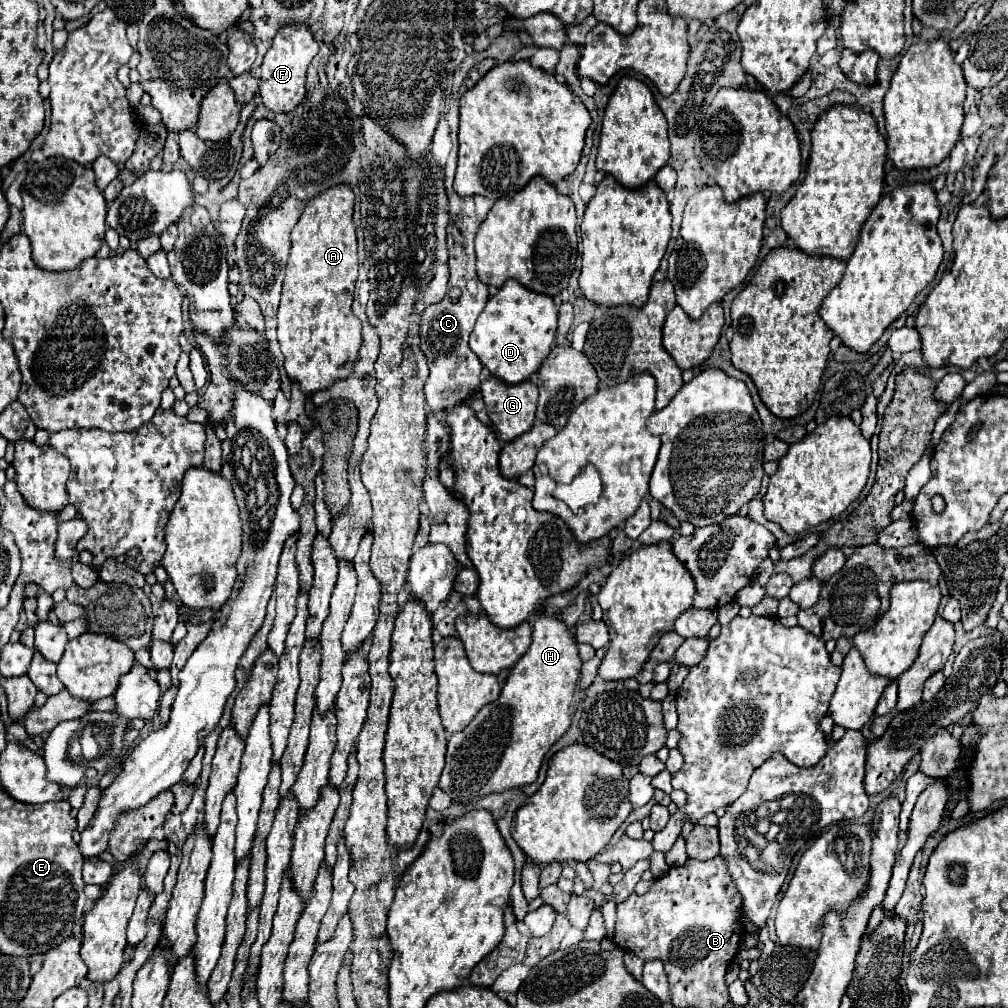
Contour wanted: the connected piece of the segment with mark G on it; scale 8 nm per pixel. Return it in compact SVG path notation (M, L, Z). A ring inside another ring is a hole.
M488 377L480 385L480 393L482 393L482 399L486 403L488 417L490 417L492 425L498 431L502 441L508 443L508 441L520 437L522 433L526 433L532 427L534 413L536 413L536 403L538 403L538 387L532 381L522 381L518 385L508 385L498 377Z

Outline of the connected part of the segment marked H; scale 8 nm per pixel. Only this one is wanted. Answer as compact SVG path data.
M546 613L538 615L532 631L532 643L528 651L514 665L500 697L494 703L486 705L464 731L454 733L450 737L446 767L442 771L438 787L446 791L454 803L470 803L492 793L502 793L506 789L520 789L524 785L534 783L544 755L568 731L572 723L580 669L582 669L582 661L578 657L578 643L572 639L570 629L558 617L548 617Z

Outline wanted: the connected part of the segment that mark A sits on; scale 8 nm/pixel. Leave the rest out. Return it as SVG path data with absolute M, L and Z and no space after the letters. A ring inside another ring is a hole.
M336 185L306 205L292 229L292 249L278 307L278 341L286 357L284 369L288 377L294 379L306 395L328 389L342 377L348 377L358 361L362 323L352 313L354 283L358 279L352 211L352 187Z

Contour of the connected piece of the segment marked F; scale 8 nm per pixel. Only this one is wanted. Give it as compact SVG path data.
M294 23L294 25L282 27L276 33L272 47L264 57L262 77L260 77L260 97L270 111L288 113L300 105L300 101L306 97L306 89L304 89L306 67L310 65L316 53L318 53L318 43L314 41L314 35L310 33L308 25Z

